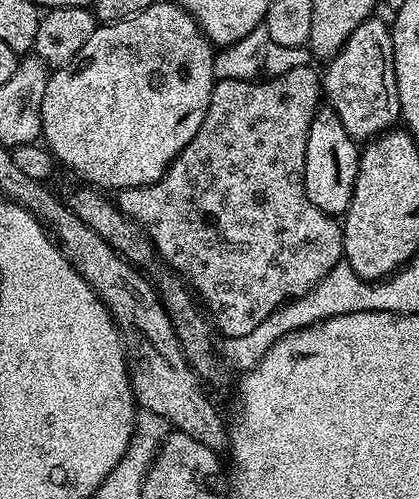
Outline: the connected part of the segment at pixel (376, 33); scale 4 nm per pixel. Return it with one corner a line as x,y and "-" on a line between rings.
369,18
346,38
342,50
327,61
325,72
322,72
322,96
327,107
332,108
338,118
342,118
342,126
346,126
346,134
350,134
357,142
367,142
376,139
382,133
395,129
401,119
400,99
396,85
396,71
394,70
394,46
389,21

